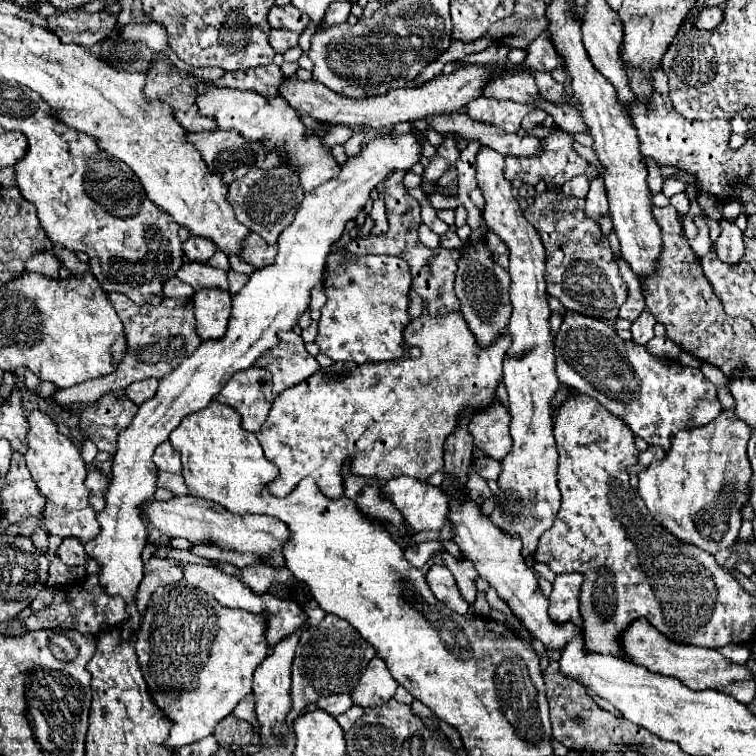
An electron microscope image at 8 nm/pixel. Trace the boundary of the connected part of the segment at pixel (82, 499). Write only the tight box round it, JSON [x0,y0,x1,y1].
[25,410,101,544]

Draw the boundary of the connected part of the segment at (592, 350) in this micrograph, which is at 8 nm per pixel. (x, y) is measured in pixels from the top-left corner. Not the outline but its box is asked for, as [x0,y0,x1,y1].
[555,312,723,452]

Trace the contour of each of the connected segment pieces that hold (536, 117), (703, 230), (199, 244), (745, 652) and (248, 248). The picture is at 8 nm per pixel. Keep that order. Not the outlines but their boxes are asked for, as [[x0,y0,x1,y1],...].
[[522,109,548,130],[691,216,711,258],[183,236,217,264],[719,644,749,664],[241,232,277,268]]

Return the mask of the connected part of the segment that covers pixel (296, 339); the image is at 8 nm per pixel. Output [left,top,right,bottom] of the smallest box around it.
[255,334,319,396]

